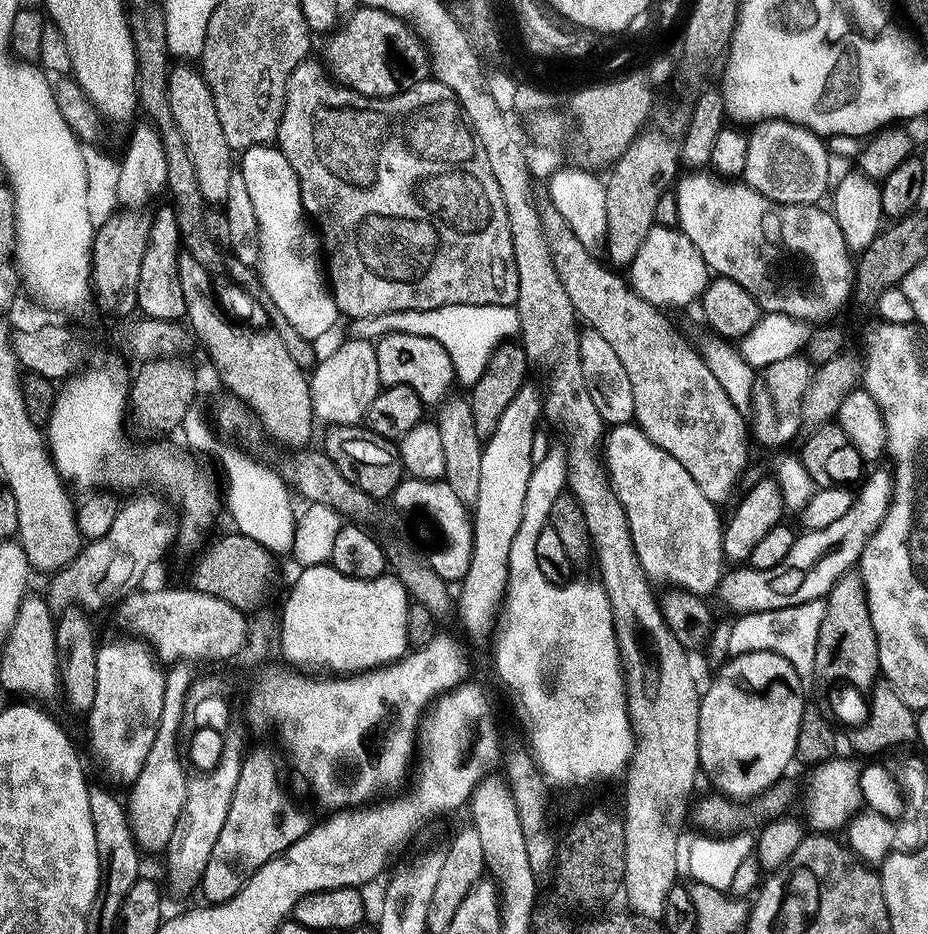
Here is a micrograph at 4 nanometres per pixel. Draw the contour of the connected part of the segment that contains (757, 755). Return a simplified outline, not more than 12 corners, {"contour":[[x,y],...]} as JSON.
{"contour":[[782,654],[719,666],[698,714],[717,793],[759,798],[793,763],[805,681]]}

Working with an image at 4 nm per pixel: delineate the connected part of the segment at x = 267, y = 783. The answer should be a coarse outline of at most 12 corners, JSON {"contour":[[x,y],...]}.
{"contour":[[268,748],[241,762],[200,878],[226,903],[314,820],[280,785]]}

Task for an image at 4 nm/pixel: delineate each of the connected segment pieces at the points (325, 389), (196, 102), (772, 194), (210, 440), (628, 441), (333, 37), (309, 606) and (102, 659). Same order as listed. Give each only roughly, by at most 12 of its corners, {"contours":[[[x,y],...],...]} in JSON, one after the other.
{"contours":[[[345,339],[313,372],[312,414],[359,425],[382,387],[376,346]],[[204,73],[168,74],[170,114],[198,188],[225,194],[234,149]],[[789,120],[751,129],[743,183],[776,204],[830,188],[829,145]],[[202,426],[237,533],[289,555],[298,519],[276,469]],[[635,423],[602,463],[649,581],[703,598],[722,516]],[[357,7],[322,60],[377,98],[416,83],[429,57],[403,19]],[[301,567],[280,612],[300,670],[359,674],[409,651],[396,575]],[[144,640],[103,641],[86,720],[105,770],[138,778],[166,672]]]}

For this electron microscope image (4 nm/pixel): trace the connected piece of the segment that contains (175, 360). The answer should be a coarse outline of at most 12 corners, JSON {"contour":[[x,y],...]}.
{"contour":[[183,357],[143,361],[130,418],[146,432],[181,427],[196,374]]}

